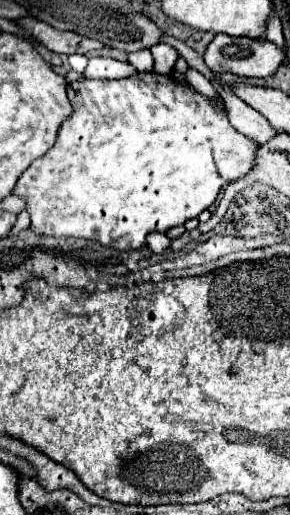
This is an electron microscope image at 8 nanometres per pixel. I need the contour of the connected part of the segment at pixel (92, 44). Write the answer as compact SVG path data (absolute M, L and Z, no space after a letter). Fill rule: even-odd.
M32 17L18 19L18 23L32 37L36 37L40 41L40 45L48 47L54 53L64 53L64 55L80 53L80 55L84 55L92 49L104 49L104 43L100 43L100 41L92 41L92 39L78 35L78 33L72 33L72 31L58 31L58 29L50 27L48 23L32 19Z

